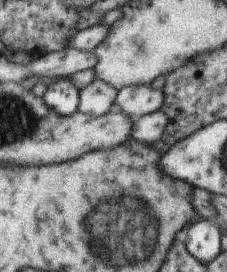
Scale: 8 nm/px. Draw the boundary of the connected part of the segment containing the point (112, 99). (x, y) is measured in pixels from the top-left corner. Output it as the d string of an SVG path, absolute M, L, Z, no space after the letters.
M95 80L82 91L82 100L78 104L78 111L91 116L103 116L109 112L116 102L118 91L103 80Z

